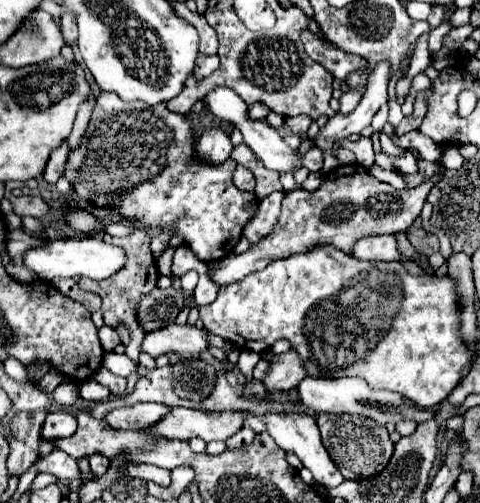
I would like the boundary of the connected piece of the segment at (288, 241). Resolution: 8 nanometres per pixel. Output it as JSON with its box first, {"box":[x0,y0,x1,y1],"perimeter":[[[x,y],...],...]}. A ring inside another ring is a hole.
{"box":[209,161,447,285],"perimeter":[[[439,161],[439,171],[433,177],[427,177],[415,189],[393,189],[387,183],[377,181],[363,165],[341,165],[331,171],[319,189],[307,191],[297,187],[289,191],[281,205],[281,215],[277,225],[269,235],[265,235],[259,243],[251,245],[241,255],[227,255],[221,259],[217,271],[209,271],[211,279],[217,285],[227,285],[233,281],[241,281],[243,277],[265,269],[271,261],[291,257],[301,251],[309,251],[315,245],[333,245],[345,253],[351,251],[357,239],[365,235],[383,235],[407,231],[413,221],[419,217],[421,207],[427,199],[427,193],[445,177],[447,167]]]}

